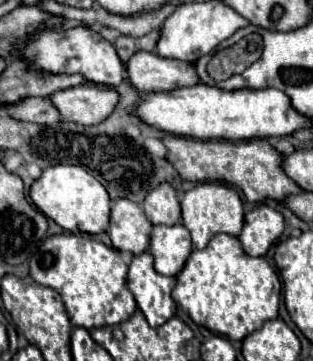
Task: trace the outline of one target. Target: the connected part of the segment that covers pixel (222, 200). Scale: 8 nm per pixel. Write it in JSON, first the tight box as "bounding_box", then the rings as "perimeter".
{"bounding_box":[181,181,243,249],"perimeter":[[[205,181],[189,189],[181,199],[181,211],[183,211],[181,223],[189,229],[195,249],[205,249],[211,237],[217,233],[229,233],[237,237],[243,229],[243,203],[233,187],[221,183]]]}

